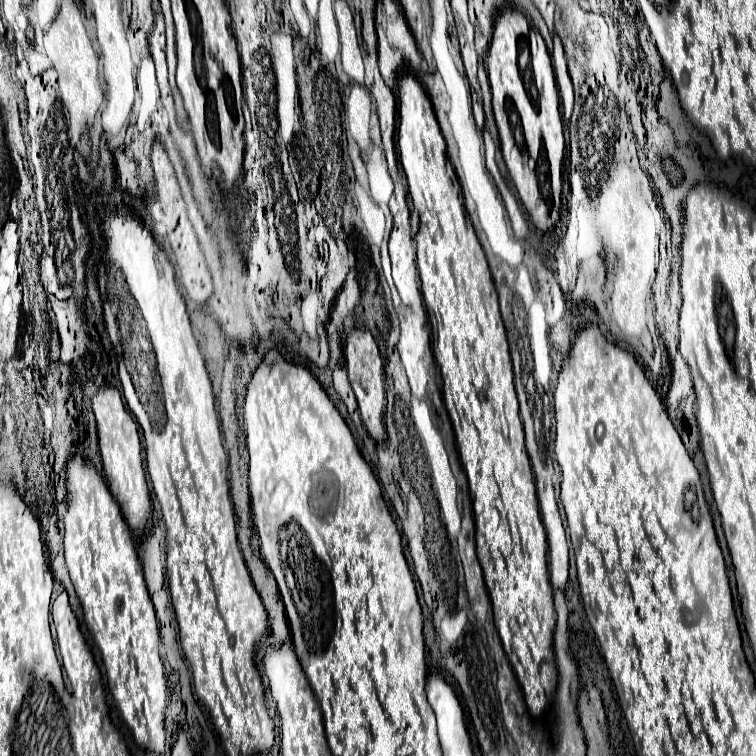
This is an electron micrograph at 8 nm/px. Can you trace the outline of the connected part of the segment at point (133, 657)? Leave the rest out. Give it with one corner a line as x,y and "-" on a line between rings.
76,454
71,457
71,460
67,462
67,514
65,514
65,560
67,560
67,568
69,568
69,576
71,576
71,582
75,586
75,592
81,600
81,606
83,606
83,618
85,618
85,624
89,628
89,632
93,634
93,640
97,644
97,648
101,650
101,658
103,658
103,664
105,664
105,670
107,670
107,678
109,678
109,690
111,690
111,696
115,700
115,706
117,710
121,712
125,724
131,728
133,732
133,738
135,742
145,748
145,750
151,750
155,754
163,754
163,748
165,748
165,709
167,707
167,679
165,670
163,670
163,662
161,662
161,656
159,656
159,622
157,622
157,616
155,616
155,608
151,606
151,598
149,598
149,592
147,592
147,586
145,586
145,580
143,580
143,568
139,564
139,558
137,558
137,552
135,552
135,546
133,546
133,540
131,540
131,532
121,516
121,510
119,510
119,504
113,500
111,492
107,490
107,484
103,482
103,478
97,474
97,470
93,468
93,464
87,464
80,454

